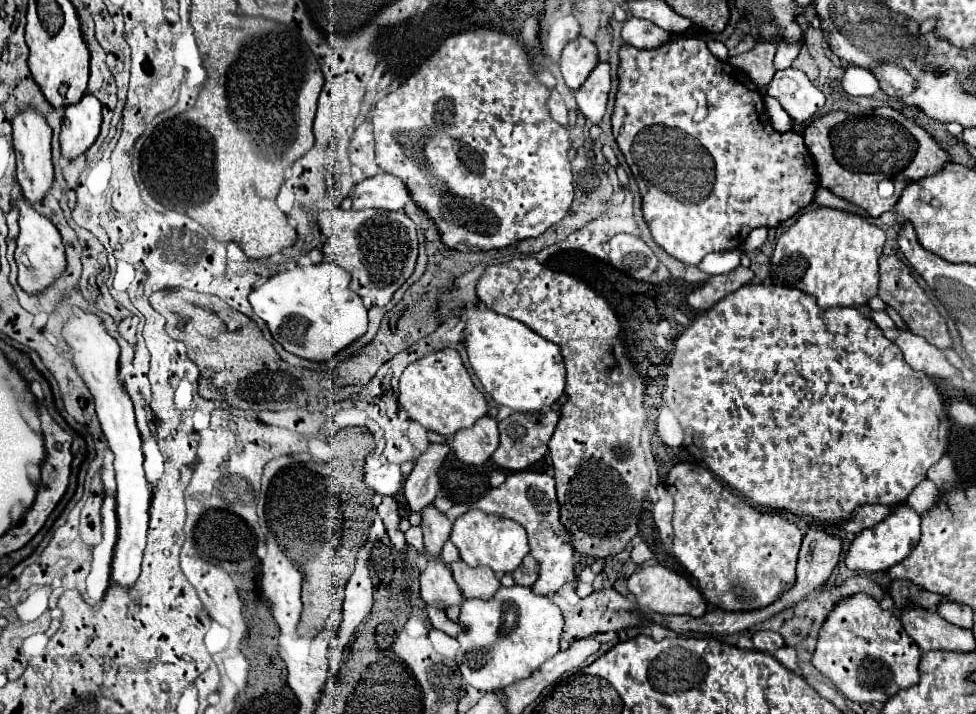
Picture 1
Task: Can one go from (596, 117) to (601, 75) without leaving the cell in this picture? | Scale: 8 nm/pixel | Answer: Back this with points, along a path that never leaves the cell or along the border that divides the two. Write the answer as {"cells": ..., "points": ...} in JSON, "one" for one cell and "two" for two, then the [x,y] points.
{"cells":"one","points":[[592,108]]}

